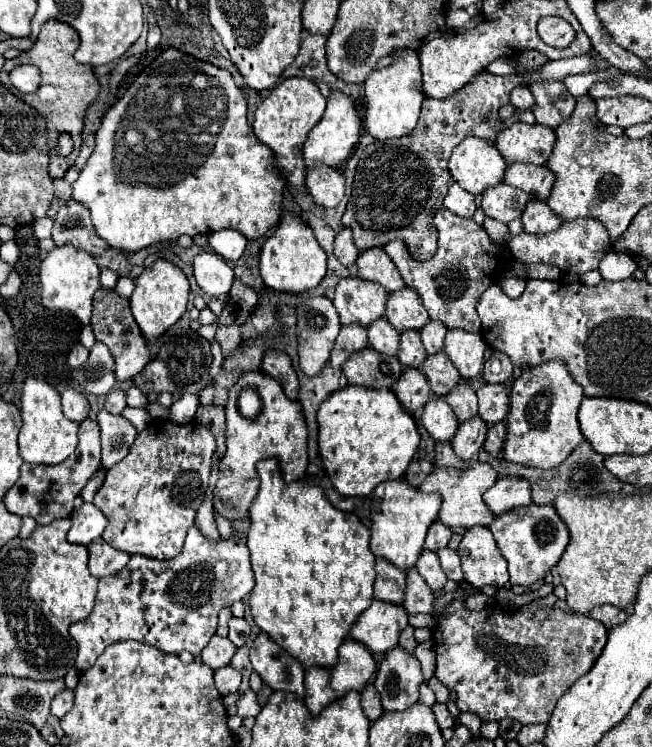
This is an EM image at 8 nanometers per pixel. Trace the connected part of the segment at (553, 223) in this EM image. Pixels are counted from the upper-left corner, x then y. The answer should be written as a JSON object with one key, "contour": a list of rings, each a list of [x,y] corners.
{"contour":[[[530,200],[524,214],[522,214],[522,228],[528,234],[550,234],[554,230],[560,228],[562,220],[558,216],[554,216],[554,212],[548,208],[546,202],[534,202]]]}

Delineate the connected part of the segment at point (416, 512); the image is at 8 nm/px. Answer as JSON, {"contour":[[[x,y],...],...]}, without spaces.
{"contour":[[[390,480],[390,482],[380,484],[372,492],[372,504],[370,504],[372,554],[388,560],[402,572],[408,572],[424,550],[424,538],[430,524],[436,520],[440,502],[442,502],[440,494],[422,494],[416,488],[410,488],[404,480]]]}

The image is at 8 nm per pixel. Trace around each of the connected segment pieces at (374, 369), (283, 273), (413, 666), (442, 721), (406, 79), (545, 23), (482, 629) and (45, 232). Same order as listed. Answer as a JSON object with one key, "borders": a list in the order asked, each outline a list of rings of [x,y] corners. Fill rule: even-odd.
{"borders":[[[[368,346],[366,350],[352,354],[342,366],[342,372],[348,384],[380,390],[394,386],[394,382],[402,374],[402,364],[396,356],[378,354],[374,348]]],[[[284,214],[278,230],[262,246],[260,274],[268,288],[274,288],[276,292],[300,294],[318,286],[326,276],[326,252],[318,246],[308,224],[292,214]]],[[[400,646],[390,650],[382,660],[374,686],[386,712],[406,710],[418,702],[418,688],[424,682],[420,662]]],[[[434,704],[434,706],[432,706],[432,710],[434,710],[436,722],[438,722],[438,726],[440,726],[442,730],[444,730],[444,728],[452,728],[452,726],[454,726],[454,718],[452,718],[452,714],[448,712],[446,704]]],[[[398,50],[390,66],[370,72],[364,82],[364,92],[366,92],[364,128],[370,136],[376,140],[408,136],[418,124],[420,106],[424,100],[420,60],[416,50]]],[[[546,16],[540,19],[538,34],[548,46],[554,46],[554,48],[566,48],[574,40],[572,26],[557,16]]],[[[524,606],[510,614],[498,612],[498,618],[492,624],[488,610],[472,612],[462,608],[434,628],[432,640],[436,646],[436,678],[456,692],[456,706],[460,712],[474,712],[484,722],[502,720],[508,716],[520,724],[548,724],[558,698],[568,690],[570,684],[574,684],[594,666],[608,638],[608,630],[602,622],[586,614],[564,612],[560,608],[552,608],[548,620],[534,622],[532,614],[536,610],[538,608]]],[[[40,218],[34,222],[34,234],[36,238],[50,238],[50,230],[52,230],[52,218]]]]}

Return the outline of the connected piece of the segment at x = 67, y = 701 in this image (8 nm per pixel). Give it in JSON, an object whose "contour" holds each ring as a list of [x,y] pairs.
{"contour":[[[72,690],[60,692],[60,694],[52,700],[52,710],[50,710],[50,714],[56,716],[56,718],[62,718],[62,716],[72,708],[72,702],[74,702],[74,692],[72,692]]]}

